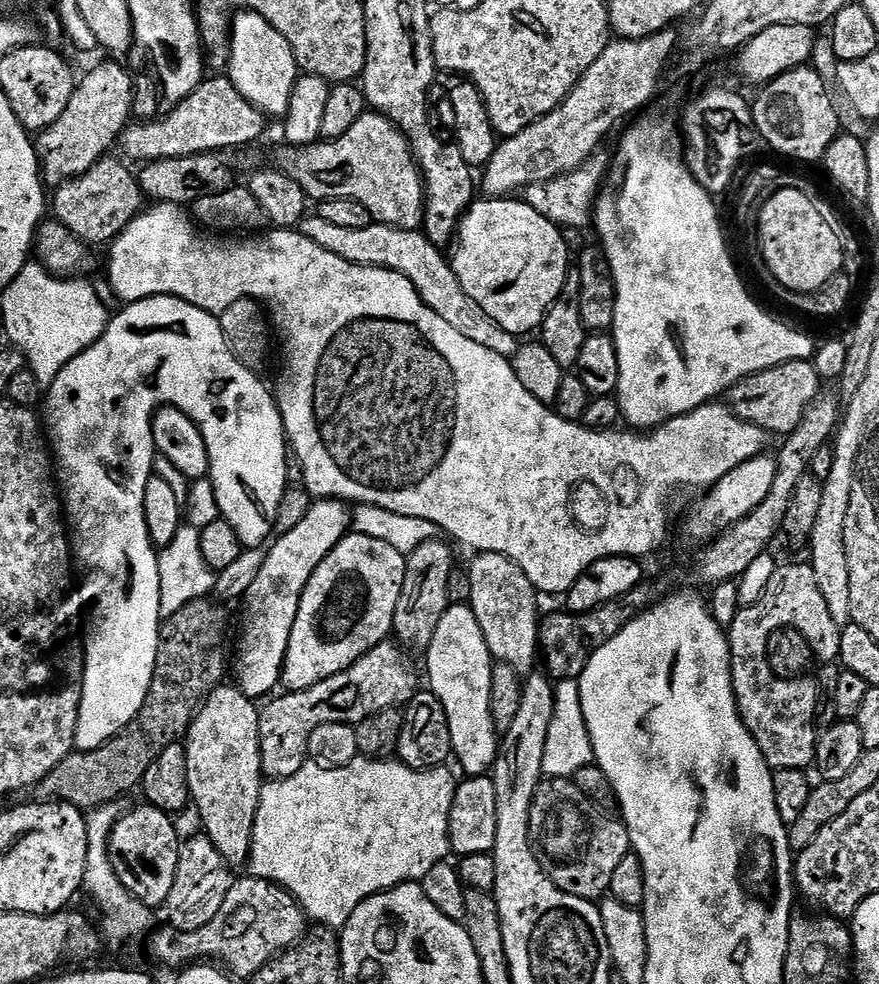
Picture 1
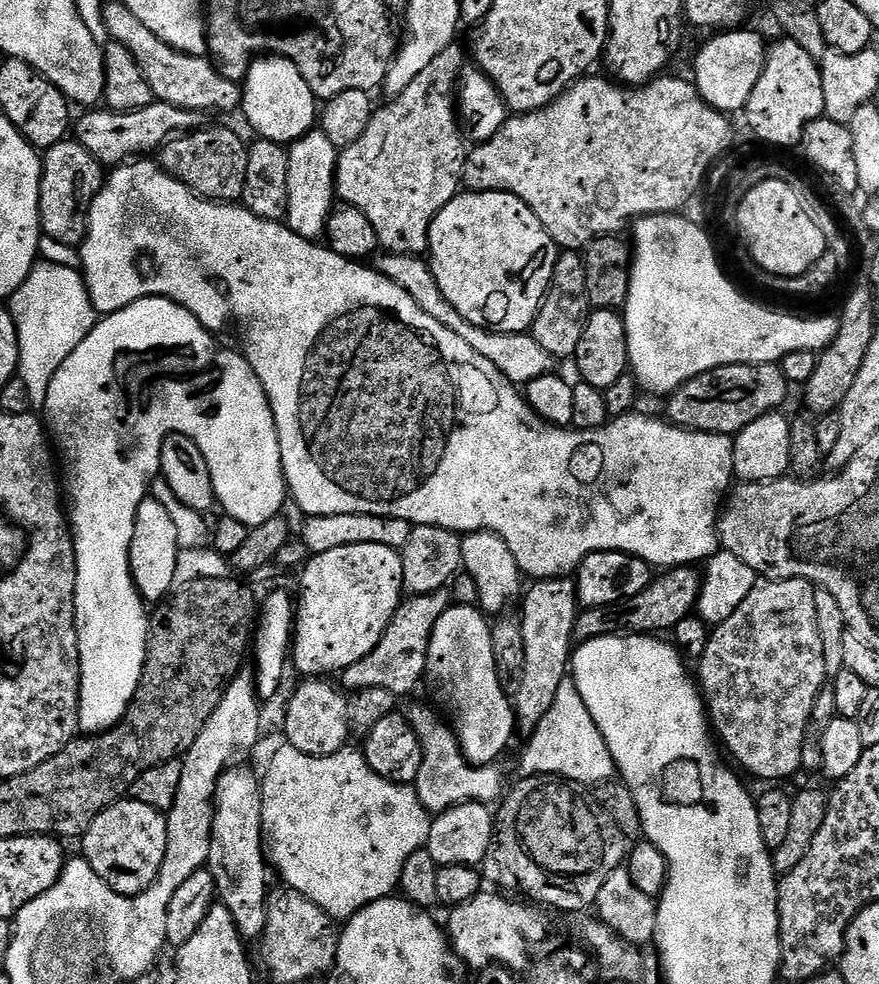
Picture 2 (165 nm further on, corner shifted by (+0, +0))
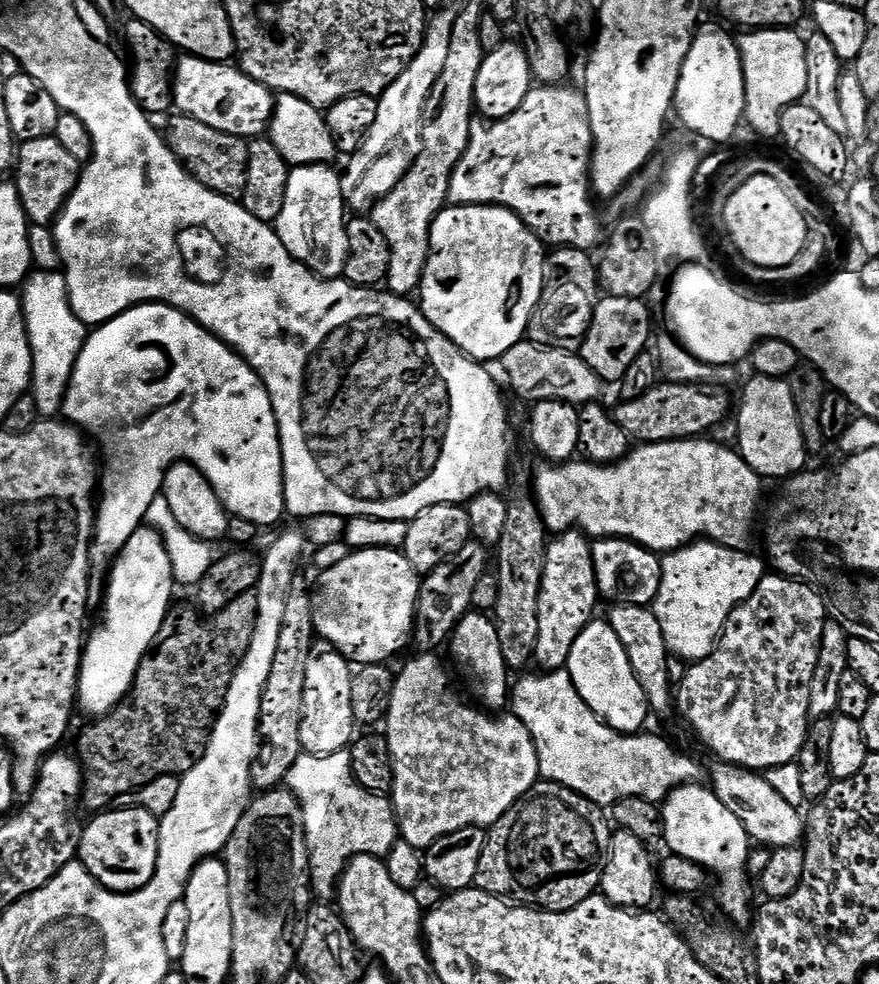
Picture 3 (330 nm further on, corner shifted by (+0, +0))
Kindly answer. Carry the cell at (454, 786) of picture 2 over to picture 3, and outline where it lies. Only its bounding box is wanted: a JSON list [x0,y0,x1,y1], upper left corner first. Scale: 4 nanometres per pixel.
[386,654,541,850]

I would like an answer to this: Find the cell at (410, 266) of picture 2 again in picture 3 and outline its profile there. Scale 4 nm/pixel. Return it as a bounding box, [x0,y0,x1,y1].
[502,338,602,405]

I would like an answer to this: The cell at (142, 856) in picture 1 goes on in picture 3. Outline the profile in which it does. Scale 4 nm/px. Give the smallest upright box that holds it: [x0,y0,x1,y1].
[78,807,160,892]

